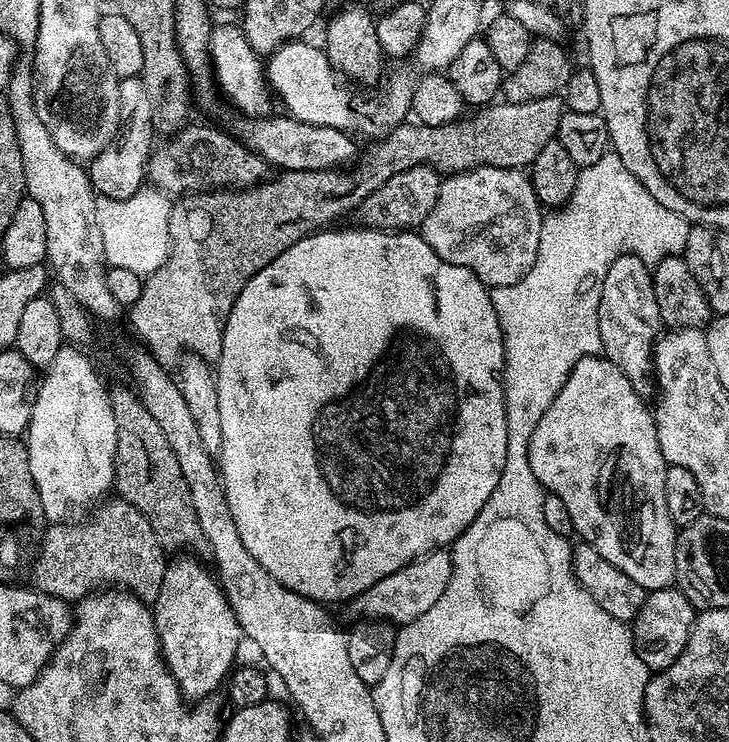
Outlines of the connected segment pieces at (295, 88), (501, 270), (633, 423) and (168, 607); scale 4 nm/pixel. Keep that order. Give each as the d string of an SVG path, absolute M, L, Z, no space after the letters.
M288 41L269 55L265 75L269 87L280 96L293 120L301 120L314 126L330 126L349 134L383 138L393 128L405 123L412 102L413 85L404 80L392 80L373 87L365 96L356 96L346 88L345 77L332 68L327 54L319 47L304 42Z
M481 166L469 172L449 175L441 183L440 193L431 209L419 225L418 232L424 235L431 255L437 261L445 260L456 268L465 268L473 272L475 279L489 289L505 288L518 282L526 271L524 251L534 244L534 222L532 211L538 208L536 192L532 189L531 179L518 168L490 168Z
M603 355L584 356L578 363L572 367L562 390L550 402L550 406L545 410L538 424L526 441L528 445L528 468L534 474L534 478L540 483L541 489L545 493L562 498L562 506L570 514L570 522L574 529L575 535L581 536L585 545L591 546L601 558L610 562L637 588L643 588L645 593L663 588L673 587L676 579L674 570L674 546L676 545L677 525L673 524L670 514L666 510L666 498L664 497L664 487L666 486L666 470L669 465L664 459L660 443L656 437L656 421L653 413L644 409L642 396L633 391L632 385L628 383L627 377L624 376L623 370L617 364L612 364L604 358Z
M188 558L169 559L156 599L151 601L150 611L152 623L156 625L156 637L159 640L162 663L167 675L187 699L188 696L192 699L192 702L200 702L211 697L208 695L219 684L221 687L222 681L233 671L237 663L236 651L240 648L240 640L242 641L240 624L232 613L232 607L228 605L228 597L224 595L221 585L196 561Z

